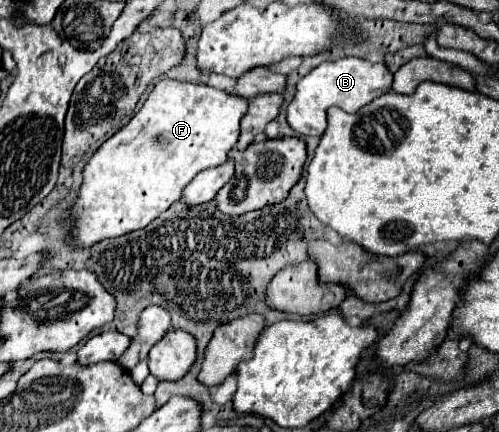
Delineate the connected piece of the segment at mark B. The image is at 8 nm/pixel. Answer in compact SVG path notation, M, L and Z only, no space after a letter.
M339 58L335 62L323 62L313 68L301 82L297 82L297 92L287 106L287 124L301 136L321 136L327 126L327 108L337 106L349 114L357 112L361 106L369 104L373 98L391 90L393 74L387 66L371 64L361 58Z

